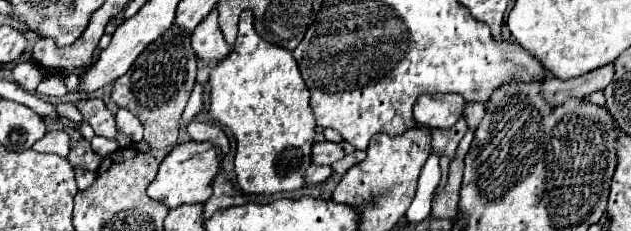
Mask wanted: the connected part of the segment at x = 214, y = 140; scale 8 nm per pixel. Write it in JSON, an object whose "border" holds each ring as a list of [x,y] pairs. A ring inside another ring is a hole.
{"border":[[[193,120],[187,126],[187,132],[191,136],[191,140],[205,140],[211,144],[217,144],[217,148],[221,148],[223,154],[229,152],[229,140],[225,136],[225,132],[209,122],[201,122],[201,120]]]}

